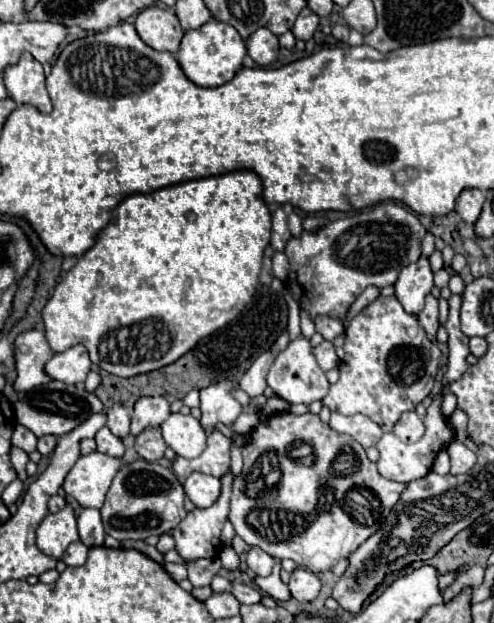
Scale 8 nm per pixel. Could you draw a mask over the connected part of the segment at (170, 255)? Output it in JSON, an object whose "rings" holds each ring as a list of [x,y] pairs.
{"rings":[[[236,170],[236,172],[222,174],[222,176],[210,176],[210,178],[174,184],[168,188],[154,190],[150,194],[132,194],[116,206],[116,210],[112,212],[110,218],[118,218],[118,222],[110,222],[104,230],[100,230],[96,234],[94,246],[78,258],[76,266],[70,272],[66,272],[62,276],[54,294],[48,300],[48,304],[44,306],[42,318],[44,318],[44,328],[46,328],[46,340],[54,352],[64,352],[76,344],[82,344],[88,348],[90,360],[94,362],[94,366],[104,368],[106,372],[110,372],[114,376],[128,378],[128,376],[136,376],[136,374],[146,374],[146,372],[152,372],[152,370],[158,370],[162,366],[176,362],[180,356],[184,356],[188,350],[192,350],[202,338],[210,336],[212,332],[216,332],[225,327],[228,322],[232,322],[244,310],[244,306],[252,300],[256,286],[258,286],[258,274],[262,268],[264,248],[270,242],[270,210],[264,204],[262,182],[256,172]]]}

